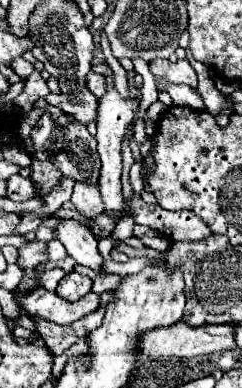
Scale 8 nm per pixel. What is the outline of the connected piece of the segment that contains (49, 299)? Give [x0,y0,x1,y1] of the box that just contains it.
[16,287,100,325]

